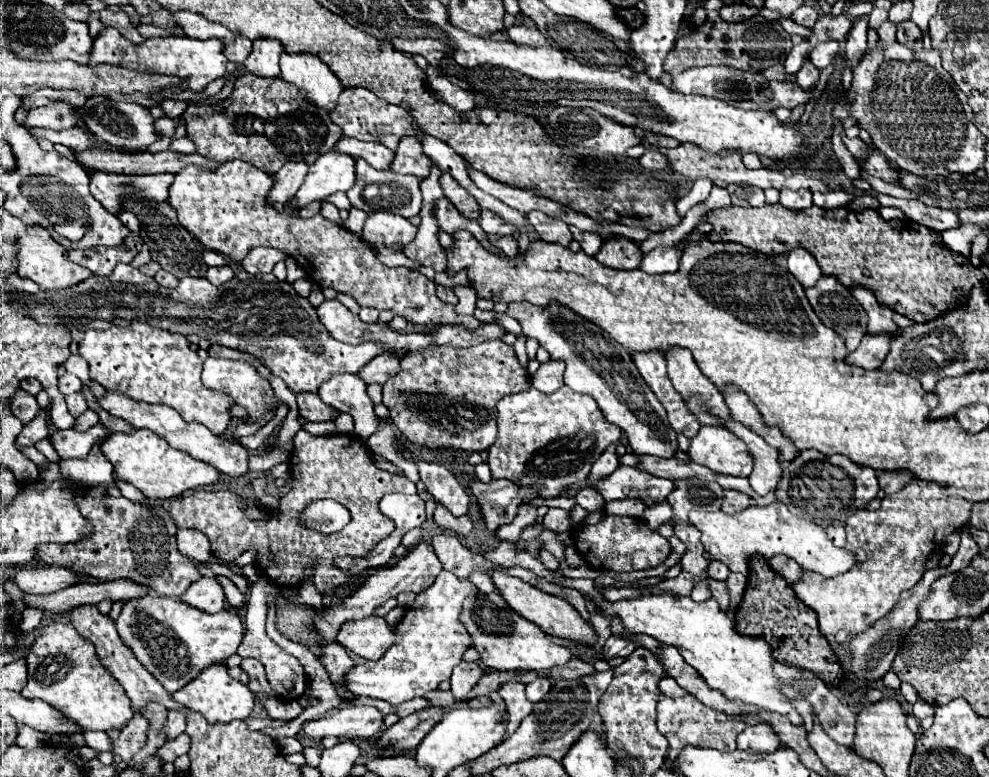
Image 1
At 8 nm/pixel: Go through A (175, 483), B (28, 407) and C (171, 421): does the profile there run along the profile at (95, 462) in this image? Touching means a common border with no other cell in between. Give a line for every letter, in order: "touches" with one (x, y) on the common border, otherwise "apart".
A: touches (106, 456)
B: apart
C: apart

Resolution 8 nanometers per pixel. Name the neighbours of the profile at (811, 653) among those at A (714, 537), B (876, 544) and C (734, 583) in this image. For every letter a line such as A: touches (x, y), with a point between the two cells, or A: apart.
A: touches (750, 558)
B: touches (810, 609)
C: touches (742, 596)

